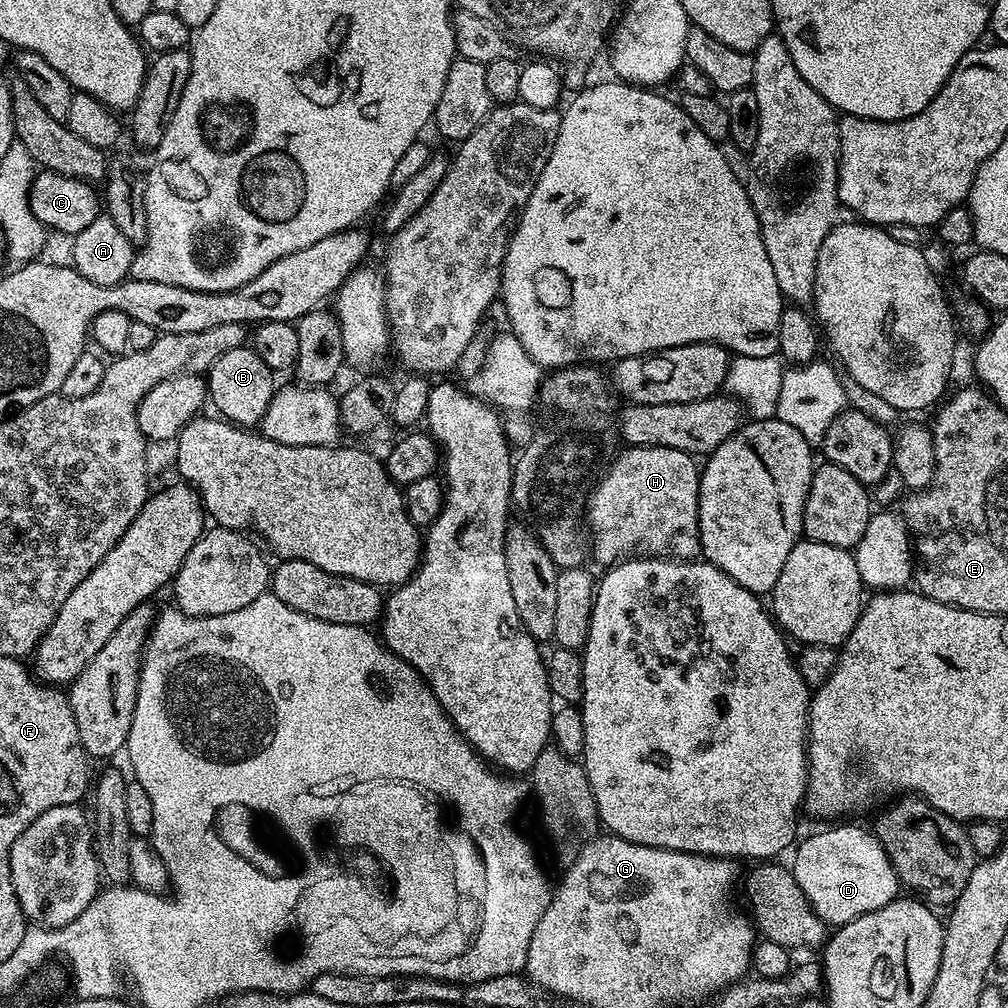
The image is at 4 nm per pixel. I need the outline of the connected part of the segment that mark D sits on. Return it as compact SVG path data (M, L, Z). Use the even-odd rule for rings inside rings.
M840 822L837 828L828 828L825 832L816 832L795 845L796 857L790 861L790 867L796 884L806 894L810 906L824 920L825 925L839 926L849 924L854 918L862 914L870 914L882 906L886 906L891 900L897 899L902 885L896 879L896 871L886 854L886 850L880 845L880 839L871 831L859 828L852 822Z

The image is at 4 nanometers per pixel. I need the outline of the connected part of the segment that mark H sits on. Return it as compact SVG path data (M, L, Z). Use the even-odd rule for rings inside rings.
M634 448L623 449L625 452L608 468L608 473L600 480L600 485L586 500L586 524L590 529L590 556L594 561L611 566L629 558L675 558L677 560L695 560L701 555L700 527L698 526L698 502L700 501L700 468L691 455L677 448Z

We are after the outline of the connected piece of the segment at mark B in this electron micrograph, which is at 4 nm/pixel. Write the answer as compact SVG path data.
M237 346L226 350L226 354L222 354L218 358L218 362L214 362L206 373L206 383L208 386L207 399L210 404L217 408L219 415L223 419L245 429L251 429L253 426L259 425L266 414L266 406L270 406L272 401L272 393L274 391L274 373L270 366L266 366L266 362L262 362L262 358L258 358L258 354L250 346Z

